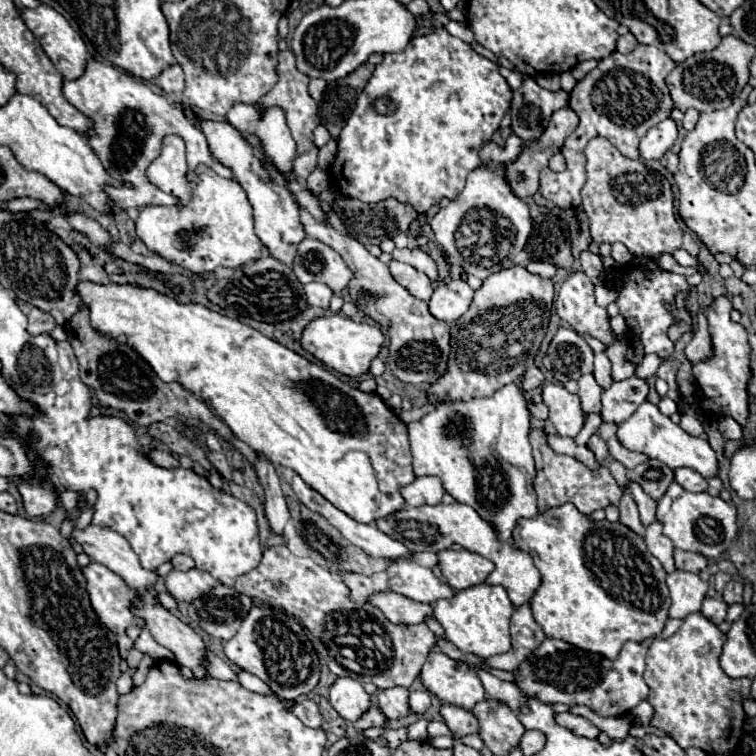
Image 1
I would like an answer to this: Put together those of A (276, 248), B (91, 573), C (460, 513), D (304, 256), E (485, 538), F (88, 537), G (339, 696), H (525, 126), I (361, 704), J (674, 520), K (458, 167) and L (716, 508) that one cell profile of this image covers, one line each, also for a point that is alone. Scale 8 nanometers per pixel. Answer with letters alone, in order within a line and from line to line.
A
B
C E
D
F
G I
H
J L
K

